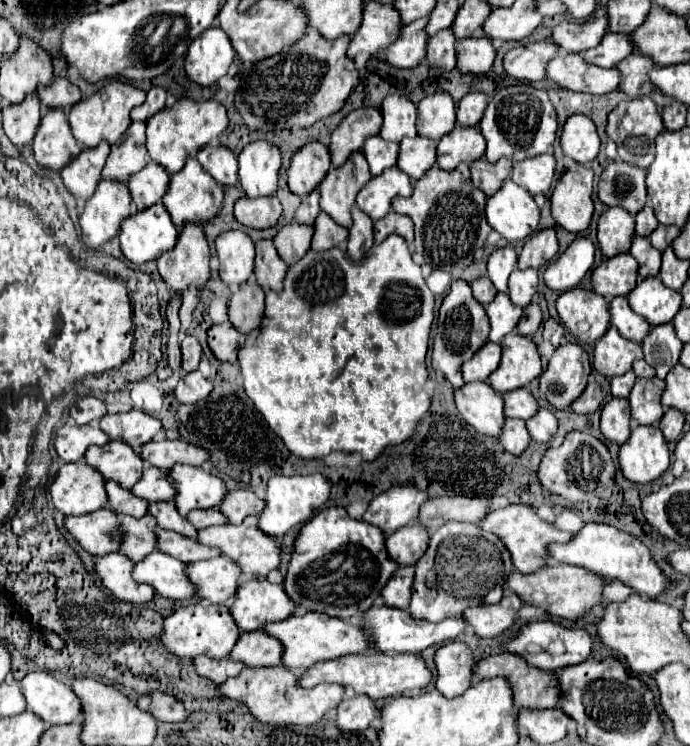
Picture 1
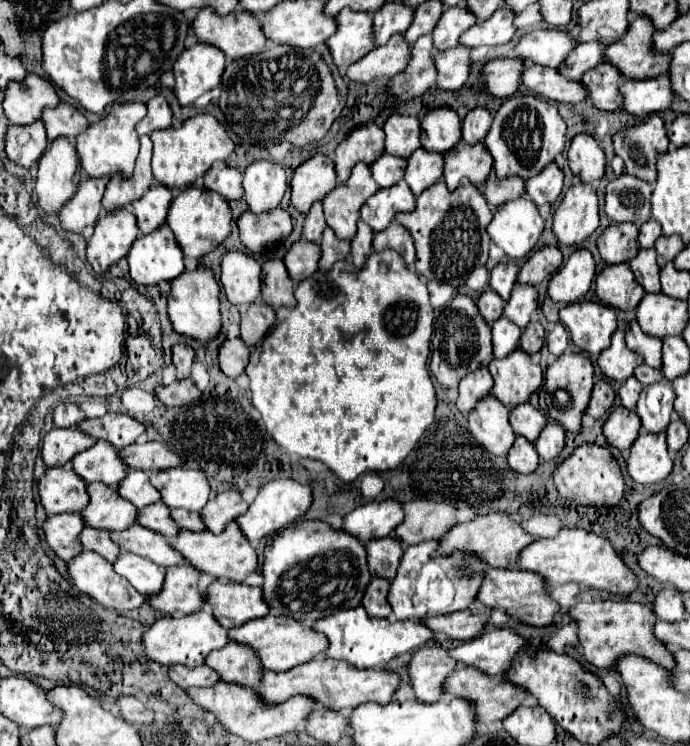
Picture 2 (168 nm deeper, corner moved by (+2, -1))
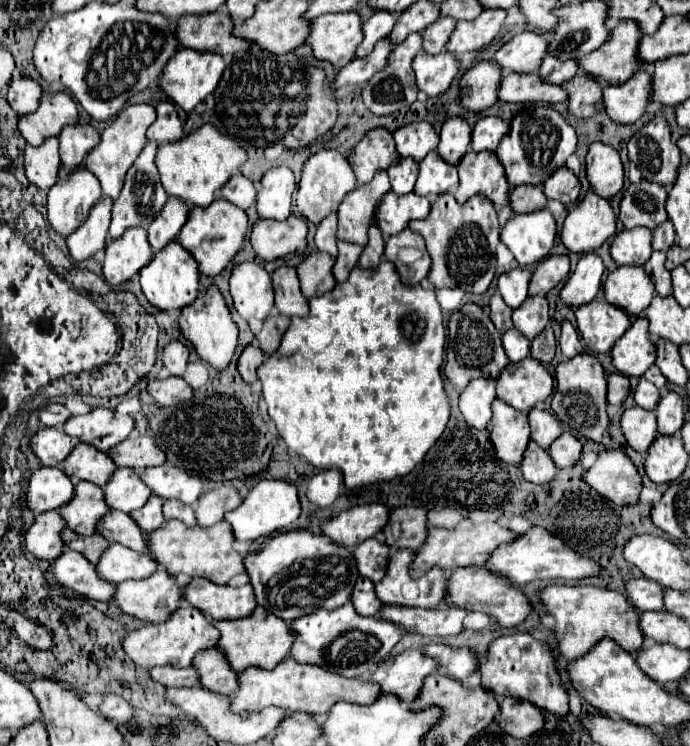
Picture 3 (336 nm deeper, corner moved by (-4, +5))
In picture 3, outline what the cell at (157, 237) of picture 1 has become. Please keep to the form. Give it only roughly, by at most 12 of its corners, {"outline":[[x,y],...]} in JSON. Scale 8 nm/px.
{"outline":[[172,241],[140,271],[148,303],[182,311],[200,295],[194,257]]}

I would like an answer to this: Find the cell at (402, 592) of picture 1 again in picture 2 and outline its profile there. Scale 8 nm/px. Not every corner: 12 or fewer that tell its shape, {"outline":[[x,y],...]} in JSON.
{"outline":[[372,579],[362,605],[372,617],[390,617],[388,579]]}

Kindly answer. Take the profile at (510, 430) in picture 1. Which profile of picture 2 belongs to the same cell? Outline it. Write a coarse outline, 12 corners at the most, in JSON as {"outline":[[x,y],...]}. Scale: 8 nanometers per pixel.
{"outline":[[522,435],[508,451],[508,465],[532,473],[540,457]]}

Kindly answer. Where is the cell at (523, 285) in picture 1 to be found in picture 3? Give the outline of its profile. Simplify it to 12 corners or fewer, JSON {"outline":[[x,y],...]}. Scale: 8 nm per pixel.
{"outline":[[546,295],[528,297],[514,313],[514,327],[530,341],[548,327]]}

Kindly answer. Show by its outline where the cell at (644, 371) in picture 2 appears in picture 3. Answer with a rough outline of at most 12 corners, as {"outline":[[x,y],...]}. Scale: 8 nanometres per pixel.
{"outline":[[656,365],[644,373],[650,383],[664,389],[666,377]]}

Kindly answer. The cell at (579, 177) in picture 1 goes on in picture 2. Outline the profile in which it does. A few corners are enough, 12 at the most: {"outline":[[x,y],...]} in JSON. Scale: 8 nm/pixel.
{"outline":[[572,185],[554,211],[552,231],[578,245],[598,225],[598,197]]}

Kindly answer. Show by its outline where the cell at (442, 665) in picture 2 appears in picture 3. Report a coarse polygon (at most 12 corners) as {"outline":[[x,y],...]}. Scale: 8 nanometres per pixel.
{"outline":[[422,649],[386,657],[370,675],[410,705],[438,665]]}

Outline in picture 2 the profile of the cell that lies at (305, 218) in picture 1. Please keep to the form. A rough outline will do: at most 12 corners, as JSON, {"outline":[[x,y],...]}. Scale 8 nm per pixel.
{"outline":[[312,203],[302,237],[320,243],[326,227],[322,203]]}

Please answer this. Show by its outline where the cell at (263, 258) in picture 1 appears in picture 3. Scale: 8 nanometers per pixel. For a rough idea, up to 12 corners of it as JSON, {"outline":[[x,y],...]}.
{"outline":[[294,267],[272,275],[276,309],[286,317],[306,317],[308,301]]}

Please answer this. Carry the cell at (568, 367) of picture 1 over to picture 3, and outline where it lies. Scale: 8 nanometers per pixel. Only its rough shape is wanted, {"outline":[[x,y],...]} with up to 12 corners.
{"outline":[[598,357],[556,367],[552,411],[574,435],[602,443],[608,381]]}

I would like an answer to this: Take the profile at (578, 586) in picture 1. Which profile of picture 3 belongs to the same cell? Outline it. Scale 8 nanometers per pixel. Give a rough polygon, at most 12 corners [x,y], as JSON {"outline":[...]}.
{"outline":[[484,567],[454,569],[446,605],[502,627],[532,611],[520,589]]}

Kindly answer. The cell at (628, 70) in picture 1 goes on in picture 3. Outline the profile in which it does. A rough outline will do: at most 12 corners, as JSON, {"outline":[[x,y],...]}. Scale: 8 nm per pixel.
{"outline":[[582,71],[566,85],[568,115],[588,119],[602,111],[598,81]]}

